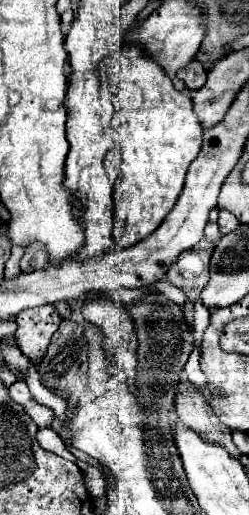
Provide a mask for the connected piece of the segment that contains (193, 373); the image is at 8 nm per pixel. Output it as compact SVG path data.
M201 345L194 347L184 367L185 376L189 381L191 381L196 386L207 387L212 393L212 395L220 396L222 394L222 391L219 388L214 387L211 383L209 383L200 369L200 363L199 363L200 352L201 352Z

